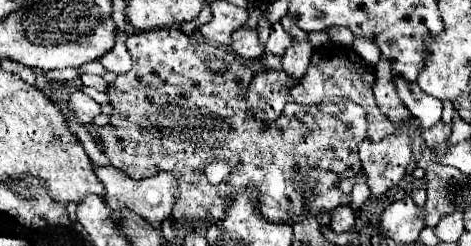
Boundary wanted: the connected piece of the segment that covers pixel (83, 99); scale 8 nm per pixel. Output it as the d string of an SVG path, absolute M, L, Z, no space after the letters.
M75 90L73 94L69 94L67 106L81 124L89 124L97 114L101 114L101 106L81 90Z

